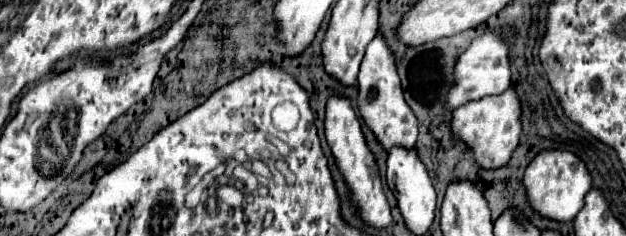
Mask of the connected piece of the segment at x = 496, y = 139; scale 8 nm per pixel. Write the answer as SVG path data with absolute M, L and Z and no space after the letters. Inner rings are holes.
M509 88L501 96L487 96L453 110L451 132L453 140L467 144L469 156L475 160L479 168L483 170L503 168L509 162L513 150L517 148L521 134L521 106L515 90Z

